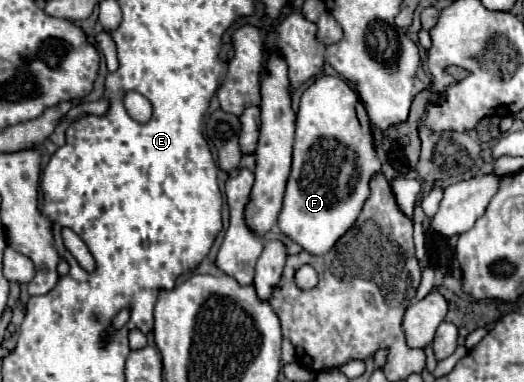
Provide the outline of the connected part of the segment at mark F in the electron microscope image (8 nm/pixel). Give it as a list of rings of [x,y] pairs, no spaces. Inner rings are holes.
[[[338,75],[318,77],[302,93],[296,113],[294,161],[278,217],[280,231],[308,253],[326,253],[354,225],[370,193],[370,173],[376,171],[380,171],[380,159],[360,97]]]

